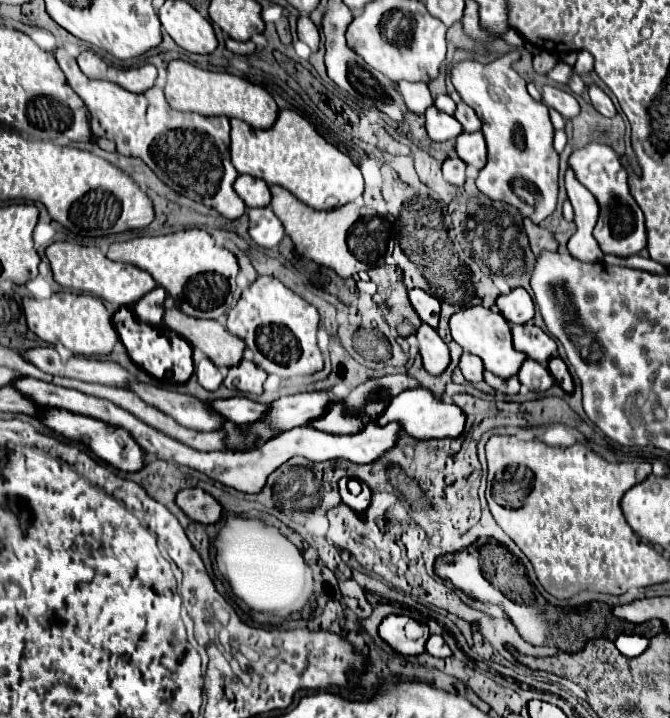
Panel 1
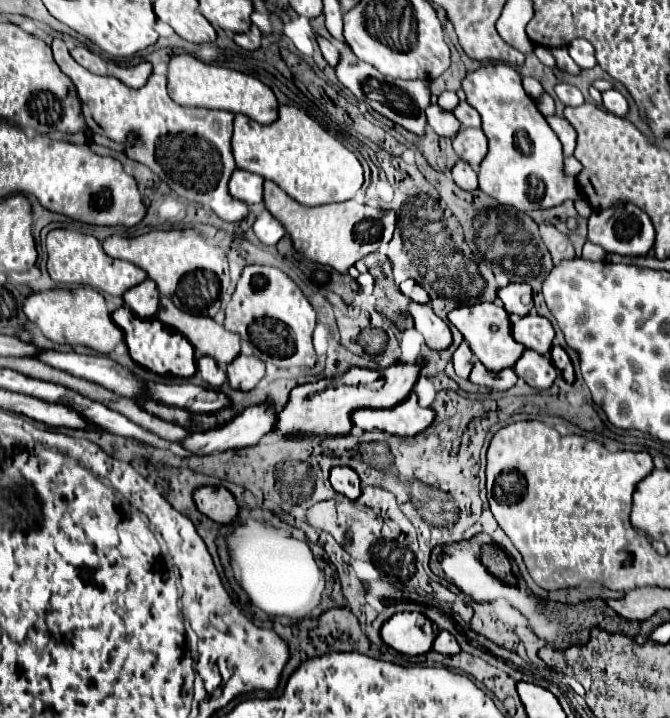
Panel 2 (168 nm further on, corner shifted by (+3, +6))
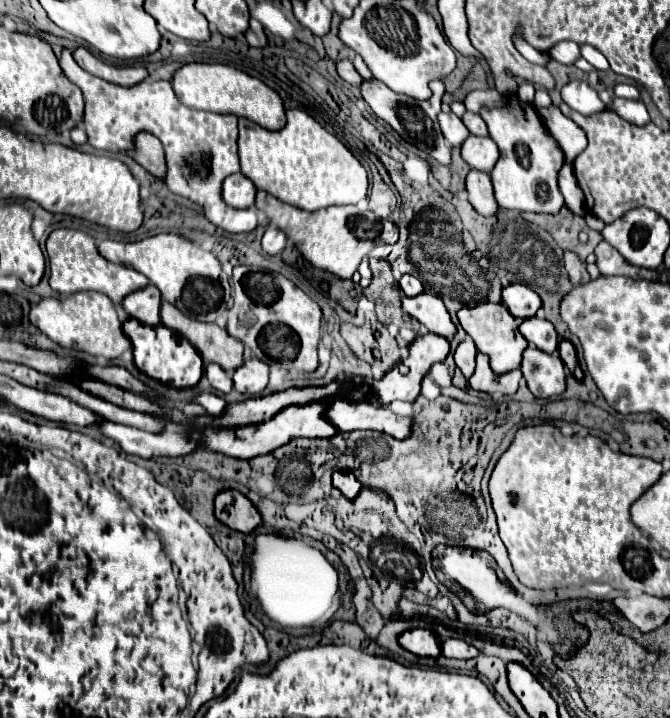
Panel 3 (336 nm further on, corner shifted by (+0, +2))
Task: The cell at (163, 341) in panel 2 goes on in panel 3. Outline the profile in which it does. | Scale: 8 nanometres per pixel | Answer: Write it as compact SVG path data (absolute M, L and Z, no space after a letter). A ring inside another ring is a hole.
M129 318L123 324L123 332L129 336L133 344L135 364L145 376L159 380L161 384L167 384L171 388L193 388L201 380L203 376L201 356L181 334L165 328L163 324L149 328L147 324L141 324L139 320L133 320L133 318Z

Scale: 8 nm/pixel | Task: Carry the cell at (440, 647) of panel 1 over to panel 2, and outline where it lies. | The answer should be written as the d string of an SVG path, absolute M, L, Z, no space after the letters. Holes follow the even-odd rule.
M446 630L438 632L432 648L434 648L436 652L440 652L440 654L458 654L458 652L460 652L460 646L458 646L456 638L454 638L450 632L446 632Z

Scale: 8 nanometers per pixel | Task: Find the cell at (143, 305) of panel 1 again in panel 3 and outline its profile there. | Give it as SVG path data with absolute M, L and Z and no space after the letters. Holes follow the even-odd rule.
M153 284L129 294L123 300L123 308L125 308L127 316L141 320L143 324L149 324L149 326L161 324L159 322L161 320L159 318L159 304L161 304L161 294Z

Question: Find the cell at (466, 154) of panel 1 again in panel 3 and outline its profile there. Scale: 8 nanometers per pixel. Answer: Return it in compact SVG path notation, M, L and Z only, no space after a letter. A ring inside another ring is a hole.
M469 136L461 146L461 156L471 168L481 172L491 172L495 162L499 160L499 148L489 136L487 138Z

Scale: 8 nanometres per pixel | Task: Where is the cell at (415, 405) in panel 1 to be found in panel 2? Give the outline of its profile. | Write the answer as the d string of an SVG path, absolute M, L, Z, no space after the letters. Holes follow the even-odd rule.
M410 392L406 400L396 404L394 408L386 410L370 410L362 408L352 414L352 422L356 430L372 430L378 428L382 432L394 434L394 436L416 436L424 432L436 418L436 412L432 408L418 406L418 396Z

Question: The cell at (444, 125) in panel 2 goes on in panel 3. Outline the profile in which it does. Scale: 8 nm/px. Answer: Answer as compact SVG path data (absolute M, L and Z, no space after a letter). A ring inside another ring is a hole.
M441 112L439 114L439 124L441 124L441 130L443 130L443 136L453 144L453 146L461 146L467 136L469 136L469 130L465 128L465 124L461 122L461 118L457 118L453 112Z

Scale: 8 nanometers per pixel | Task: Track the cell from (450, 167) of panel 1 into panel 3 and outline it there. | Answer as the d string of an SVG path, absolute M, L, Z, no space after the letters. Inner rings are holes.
M471 170L467 176L467 192L469 192L469 202L479 214L495 216L499 212L499 204L493 196L493 184L489 174Z

